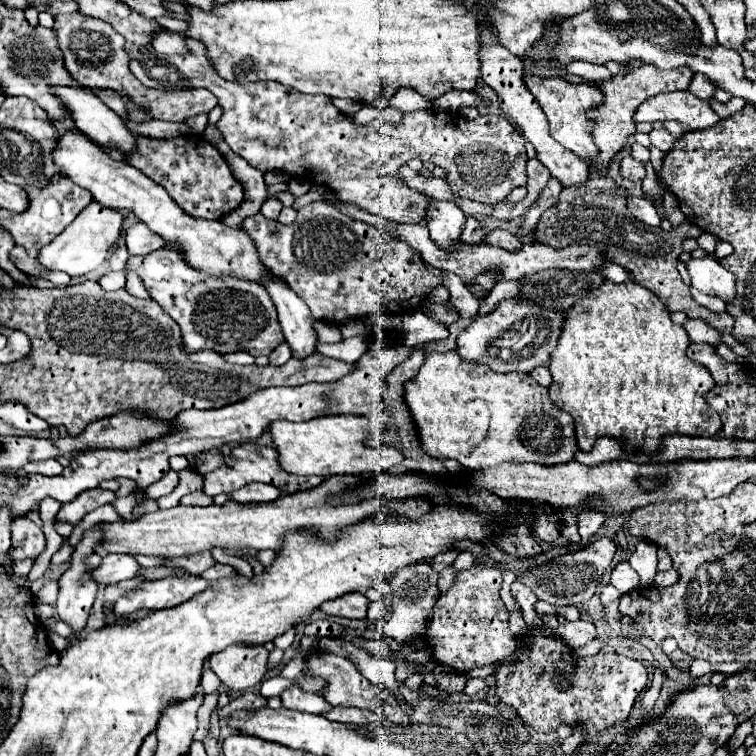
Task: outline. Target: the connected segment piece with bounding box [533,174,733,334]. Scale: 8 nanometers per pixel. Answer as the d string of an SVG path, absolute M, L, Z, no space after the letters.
M593 174L589 182L581 186L563 188L557 204L541 214L533 232L533 238L537 242L549 244L553 248L587 244L603 250L611 262L621 264L625 270L629 270L635 282L641 282L645 288L653 290L653 294L659 296L669 312L685 312L689 318L699 318L715 330L731 334L733 318L727 312L717 314L699 306L677 272L675 258L679 258L683 252L683 240L697 236L697 226L693 226L691 222L683 222L669 232L659 232L659 228L645 226L627 210L627 188L617 186L609 176L597 174Z

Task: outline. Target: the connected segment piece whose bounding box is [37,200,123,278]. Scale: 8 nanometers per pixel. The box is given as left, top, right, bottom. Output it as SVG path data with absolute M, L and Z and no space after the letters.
M91 202L59 236L55 236L37 256L39 268L53 272L53 270L61 270L67 272L69 276L77 278L77 276L85 276L91 270L95 270L97 266L101 266L105 262L105 258L109 256L111 248L115 246L119 232L121 232L121 224L123 224L123 216L115 210L109 210L105 206L101 206L99 202Z

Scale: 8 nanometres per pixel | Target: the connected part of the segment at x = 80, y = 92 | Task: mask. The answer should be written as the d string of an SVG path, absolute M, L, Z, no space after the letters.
M53 86L51 94L67 108L67 114L73 120L75 128L79 132L83 132L87 138L91 138L103 146L109 146L109 148L119 148L125 154L127 154L127 150L133 150L135 138L133 138L133 134L129 134L129 130L125 130L125 122L111 108L107 108L93 92L83 90L83 88L73 88L73 86Z

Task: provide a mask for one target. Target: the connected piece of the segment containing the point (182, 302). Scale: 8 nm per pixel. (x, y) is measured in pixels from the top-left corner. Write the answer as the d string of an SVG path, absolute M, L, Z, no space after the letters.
M161 248L147 256L131 256L127 260L127 270L133 270L143 280L151 298L181 326L187 352L247 352L257 358L261 354L269 356L285 342L275 304L257 282L197 274L197 270L189 270L189 266L181 262L181 254L169 248Z

